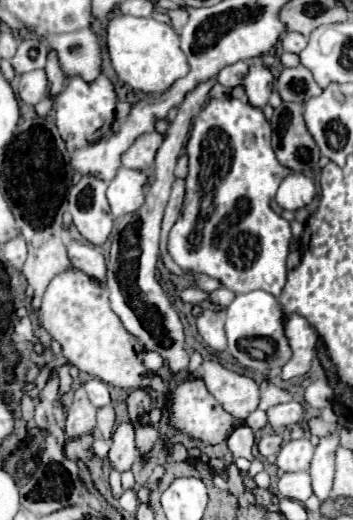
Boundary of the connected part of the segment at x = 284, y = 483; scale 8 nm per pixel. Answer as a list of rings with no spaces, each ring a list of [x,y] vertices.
[[[294,472],[294,474],[282,474],[278,480],[278,494],[282,498],[306,502],[312,494],[312,480],[308,472]]]

